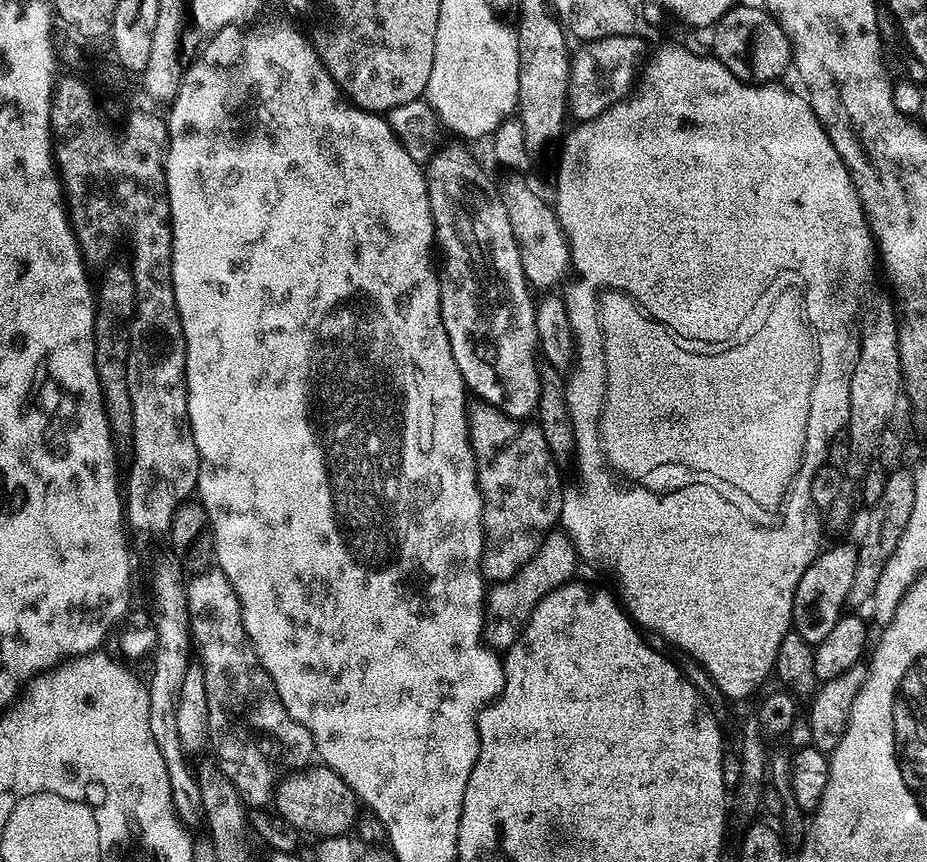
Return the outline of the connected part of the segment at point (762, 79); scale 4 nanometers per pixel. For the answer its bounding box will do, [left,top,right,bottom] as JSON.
[711,2,792,84]

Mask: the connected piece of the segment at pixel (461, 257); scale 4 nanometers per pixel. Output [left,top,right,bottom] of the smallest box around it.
[426,143,540,418]

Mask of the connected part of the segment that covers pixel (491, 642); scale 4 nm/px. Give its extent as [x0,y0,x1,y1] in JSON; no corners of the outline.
[484,532,578,650]

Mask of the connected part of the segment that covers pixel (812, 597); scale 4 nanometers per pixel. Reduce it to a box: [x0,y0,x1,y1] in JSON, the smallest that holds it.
[792,544,858,646]

